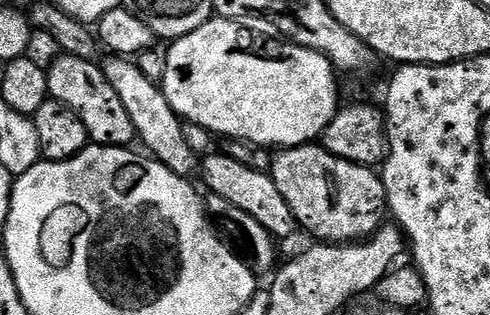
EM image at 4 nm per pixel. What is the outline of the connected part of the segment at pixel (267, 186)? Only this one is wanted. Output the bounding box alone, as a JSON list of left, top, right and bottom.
[202,151,298,239]

